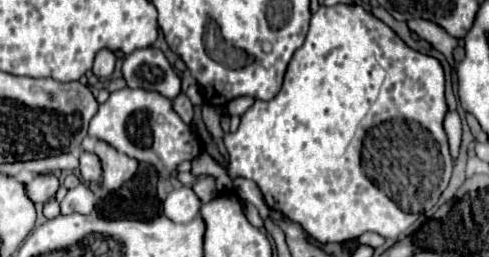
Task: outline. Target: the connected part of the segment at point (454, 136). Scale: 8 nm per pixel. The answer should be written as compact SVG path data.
M447 113L445 117L445 131L449 135L449 147L451 147L451 157L457 161L459 157L459 145L461 145L461 119L457 113Z

